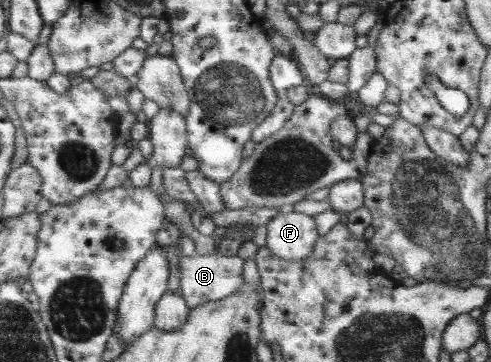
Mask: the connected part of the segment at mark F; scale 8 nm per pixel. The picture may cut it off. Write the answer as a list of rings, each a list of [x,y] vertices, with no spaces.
[[[283,210],[267,225],[267,245],[288,261],[309,260],[321,240],[315,216]]]

